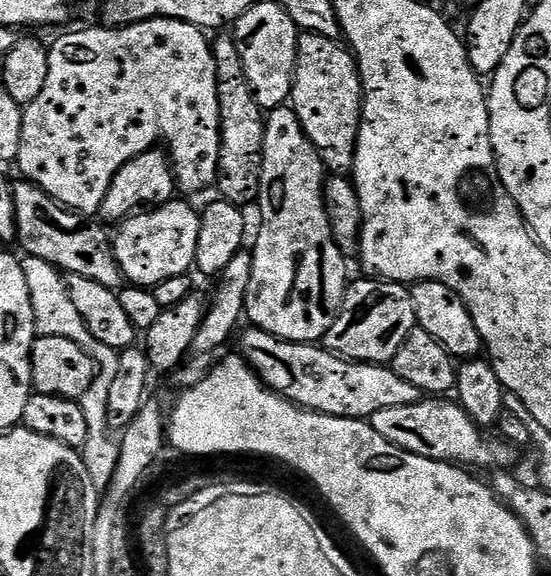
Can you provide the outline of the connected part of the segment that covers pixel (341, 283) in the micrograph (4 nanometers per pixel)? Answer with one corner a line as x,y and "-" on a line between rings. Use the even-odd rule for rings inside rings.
291,106
273,108
267,113
262,150
264,161
258,209
260,208
264,225
256,236
256,248
251,249
252,273
244,299
244,316
251,327
269,332
279,340
315,344
323,341
324,335
340,315
344,306
344,294
350,283
349,261
336,245
328,221
329,205
324,199
326,169
318,150
310,142
306,130
302,128
302,122
298,120
298,114

